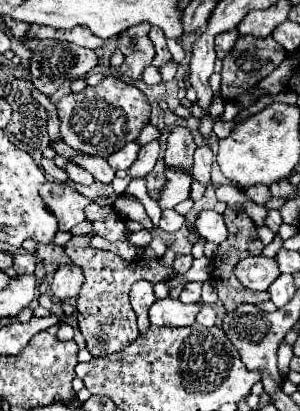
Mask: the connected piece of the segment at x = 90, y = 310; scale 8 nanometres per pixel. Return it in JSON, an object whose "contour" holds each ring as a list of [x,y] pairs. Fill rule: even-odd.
{"contour":[[[73,236],[67,244],[63,244],[65,254],[73,264],[81,266],[85,272],[85,284],[81,286],[77,298],[77,322],[79,330],[87,342],[87,350],[93,358],[103,358],[127,348],[139,336],[137,318],[129,304],[129,290],[135,282],[147,280],[151,284],[173,280],[177,274],[171,266],[165,266],[159,258],[141,262],[141,260],[123,260],[113,252],[103,252],[91,246],[89,236]]]}

